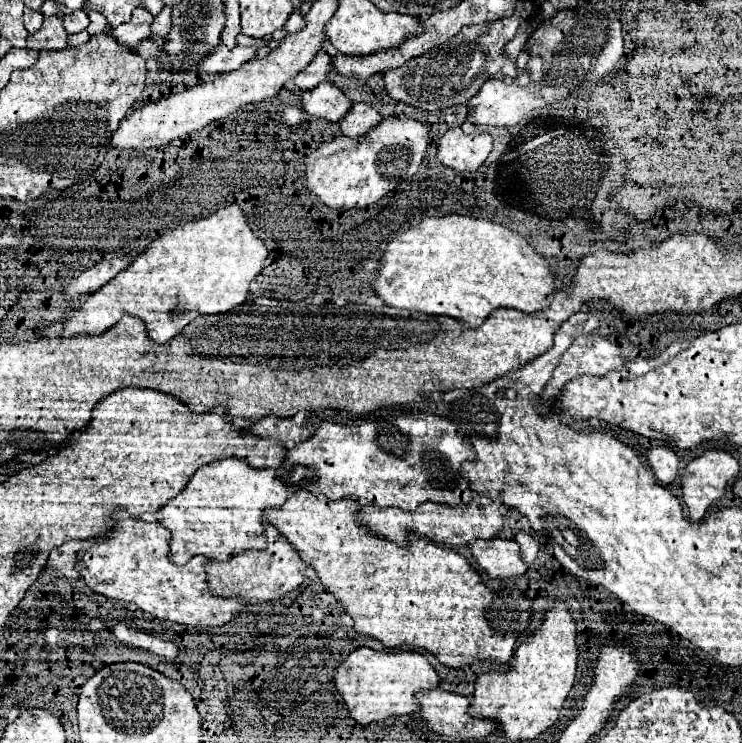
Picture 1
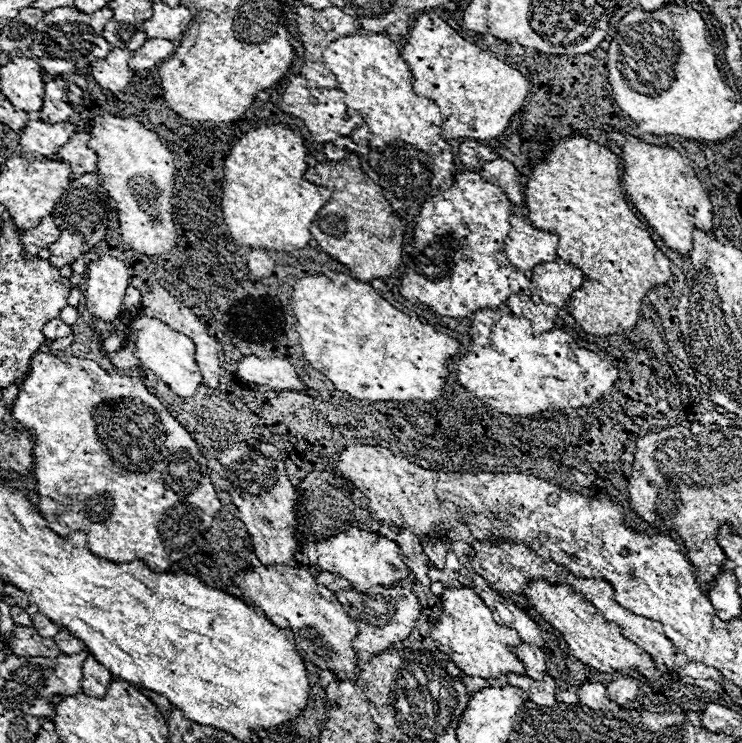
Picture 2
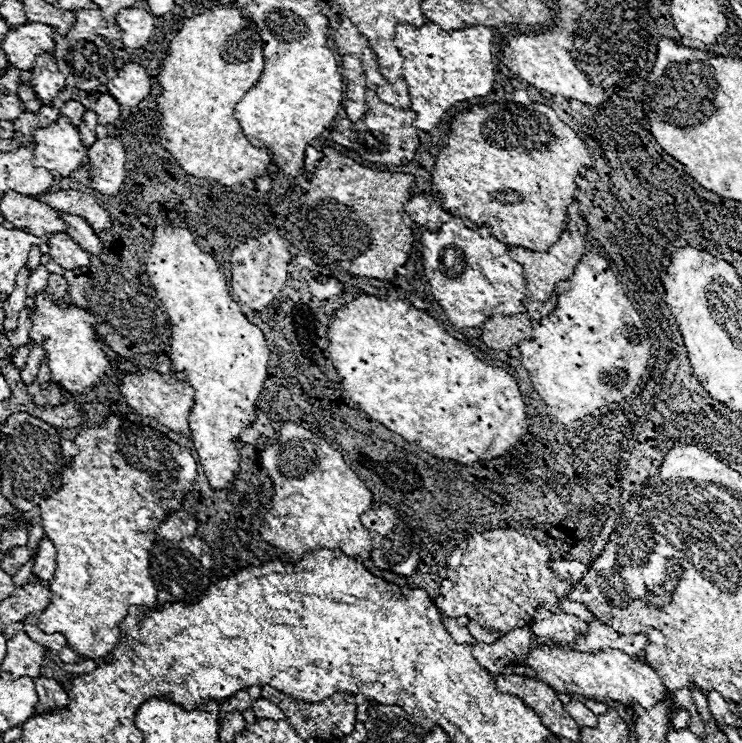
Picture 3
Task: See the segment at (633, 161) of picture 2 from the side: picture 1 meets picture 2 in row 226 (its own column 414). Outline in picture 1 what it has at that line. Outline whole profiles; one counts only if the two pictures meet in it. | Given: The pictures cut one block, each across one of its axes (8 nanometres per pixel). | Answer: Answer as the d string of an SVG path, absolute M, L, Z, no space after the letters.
M356 648L334 670L332 682L342 694L350 716L360 726L368 726L390 716L418 712L420 706L416 704L414 694L422 688L436 688L440 684L440 678L428 664L428 660L418 652L376 652L370 648Z

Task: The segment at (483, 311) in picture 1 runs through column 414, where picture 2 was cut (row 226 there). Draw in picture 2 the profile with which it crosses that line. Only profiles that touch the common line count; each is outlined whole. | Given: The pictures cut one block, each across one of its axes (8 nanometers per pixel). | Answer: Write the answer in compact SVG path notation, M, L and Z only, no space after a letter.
M284 124L260 126L246 132L238 144L230 150L230 156L224 160L224 179L222 183L222 216L224 224L230 230L230 236L240 246L264 248L276 252L294 252L304 248L310 240L310 226L316 218L318 210L330 200L330 190L316 186L302 178L306 164L306 148L302 136L294 128L286 128Z

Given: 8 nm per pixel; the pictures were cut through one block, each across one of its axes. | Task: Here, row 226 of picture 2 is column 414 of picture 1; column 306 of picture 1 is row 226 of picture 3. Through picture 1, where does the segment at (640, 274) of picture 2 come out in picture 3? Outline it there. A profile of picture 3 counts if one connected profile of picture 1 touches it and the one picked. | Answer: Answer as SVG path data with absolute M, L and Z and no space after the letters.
M508 100L502 104L472 106L468 112L458 112L446 122L446 132L440 140L442 148L432 170L432 188L434 194L438 192L438 200L446 212L460 216L468 228L490 226L492 234L508 246L544 252L560 238L568 206L574 202L578 188L576 178L582 178L582 172L592 166L592 158L578 134L550 106L538 102L524 106Z

